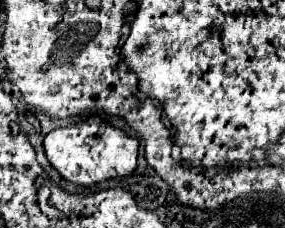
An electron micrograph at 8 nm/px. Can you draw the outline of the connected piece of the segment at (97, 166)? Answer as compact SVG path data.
M90 116L90 122L56 128L44 138L44 150L50 164L62 174L64 180L80 186L94 186L114 176L132 174L138 164L138 146L140 144L134 136L114 128L106 118L100 116Z

